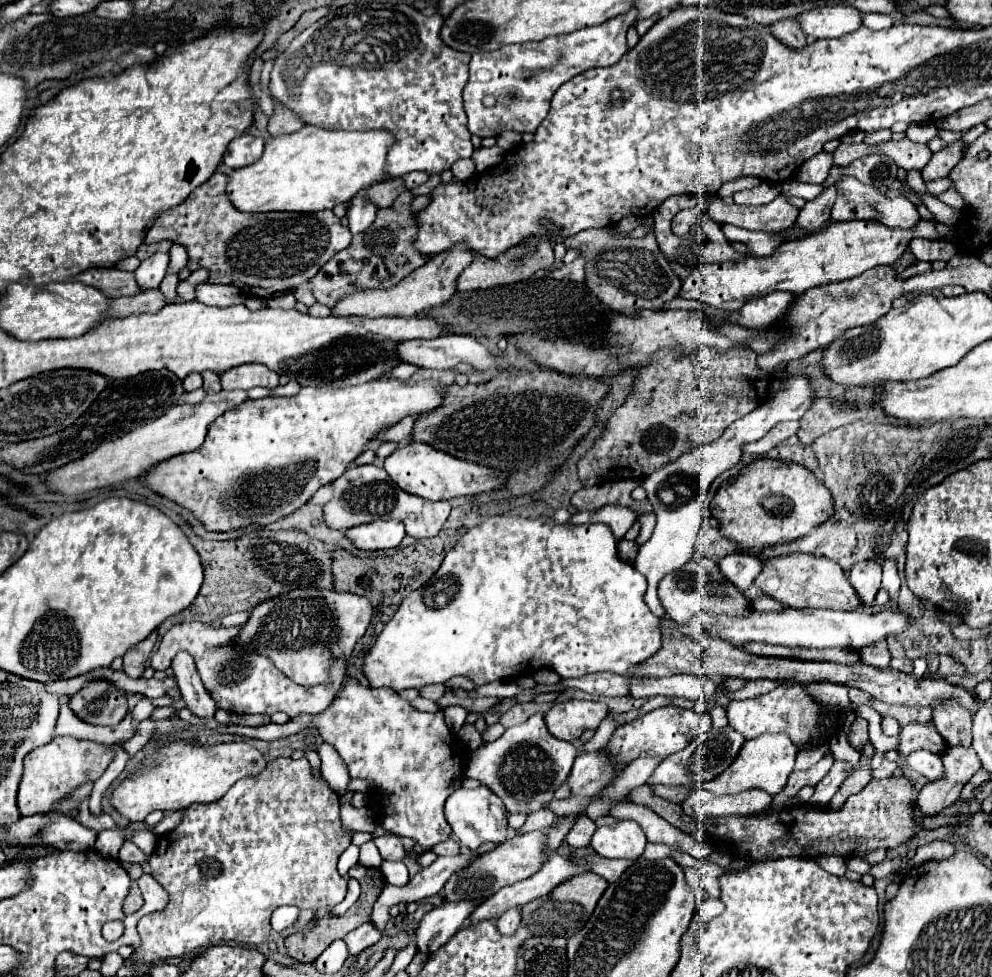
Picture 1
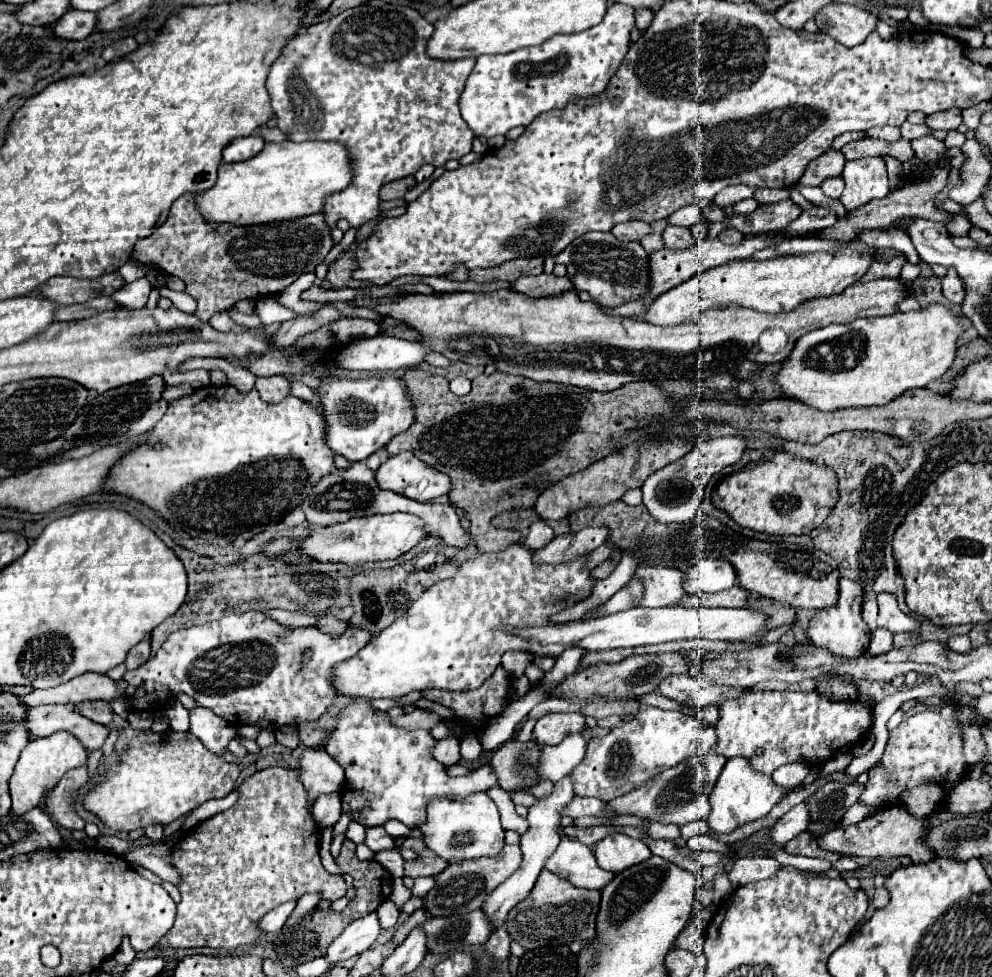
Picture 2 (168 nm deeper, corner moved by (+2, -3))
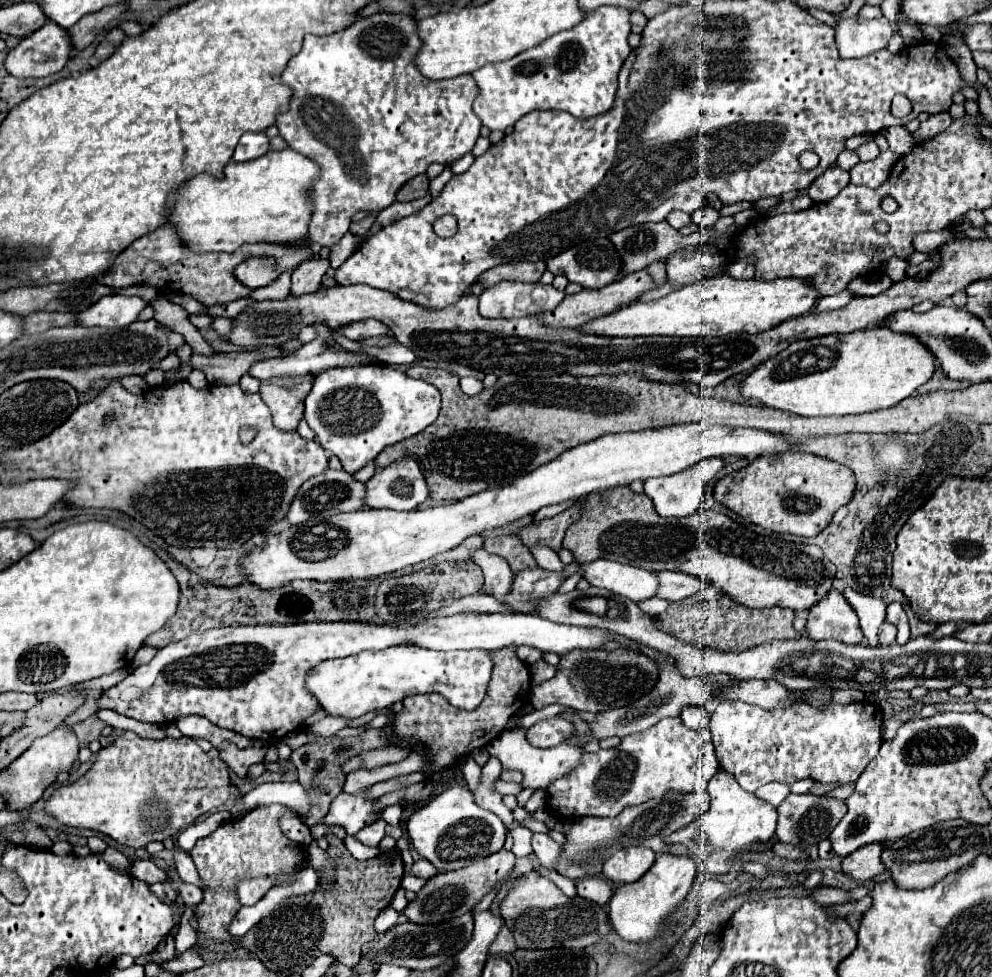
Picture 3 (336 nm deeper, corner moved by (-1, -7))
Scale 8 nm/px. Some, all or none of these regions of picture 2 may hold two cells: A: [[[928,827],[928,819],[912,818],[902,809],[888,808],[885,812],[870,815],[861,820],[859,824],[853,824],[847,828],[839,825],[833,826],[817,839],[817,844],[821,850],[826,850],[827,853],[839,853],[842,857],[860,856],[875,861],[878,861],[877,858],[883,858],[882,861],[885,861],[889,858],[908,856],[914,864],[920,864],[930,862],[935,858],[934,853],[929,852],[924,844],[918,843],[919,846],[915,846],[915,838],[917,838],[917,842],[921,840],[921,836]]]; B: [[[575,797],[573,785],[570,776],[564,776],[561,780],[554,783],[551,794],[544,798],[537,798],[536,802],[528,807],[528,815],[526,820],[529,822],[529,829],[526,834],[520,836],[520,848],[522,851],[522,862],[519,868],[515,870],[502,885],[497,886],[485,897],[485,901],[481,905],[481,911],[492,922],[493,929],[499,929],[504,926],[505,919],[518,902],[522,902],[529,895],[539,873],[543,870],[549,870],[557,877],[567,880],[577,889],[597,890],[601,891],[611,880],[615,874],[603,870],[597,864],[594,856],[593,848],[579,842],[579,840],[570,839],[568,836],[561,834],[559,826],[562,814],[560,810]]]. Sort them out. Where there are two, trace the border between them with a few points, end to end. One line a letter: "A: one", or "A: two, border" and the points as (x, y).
A: one
B: two, border (561, 834), (558, 844), (543, 863), (544, 868)

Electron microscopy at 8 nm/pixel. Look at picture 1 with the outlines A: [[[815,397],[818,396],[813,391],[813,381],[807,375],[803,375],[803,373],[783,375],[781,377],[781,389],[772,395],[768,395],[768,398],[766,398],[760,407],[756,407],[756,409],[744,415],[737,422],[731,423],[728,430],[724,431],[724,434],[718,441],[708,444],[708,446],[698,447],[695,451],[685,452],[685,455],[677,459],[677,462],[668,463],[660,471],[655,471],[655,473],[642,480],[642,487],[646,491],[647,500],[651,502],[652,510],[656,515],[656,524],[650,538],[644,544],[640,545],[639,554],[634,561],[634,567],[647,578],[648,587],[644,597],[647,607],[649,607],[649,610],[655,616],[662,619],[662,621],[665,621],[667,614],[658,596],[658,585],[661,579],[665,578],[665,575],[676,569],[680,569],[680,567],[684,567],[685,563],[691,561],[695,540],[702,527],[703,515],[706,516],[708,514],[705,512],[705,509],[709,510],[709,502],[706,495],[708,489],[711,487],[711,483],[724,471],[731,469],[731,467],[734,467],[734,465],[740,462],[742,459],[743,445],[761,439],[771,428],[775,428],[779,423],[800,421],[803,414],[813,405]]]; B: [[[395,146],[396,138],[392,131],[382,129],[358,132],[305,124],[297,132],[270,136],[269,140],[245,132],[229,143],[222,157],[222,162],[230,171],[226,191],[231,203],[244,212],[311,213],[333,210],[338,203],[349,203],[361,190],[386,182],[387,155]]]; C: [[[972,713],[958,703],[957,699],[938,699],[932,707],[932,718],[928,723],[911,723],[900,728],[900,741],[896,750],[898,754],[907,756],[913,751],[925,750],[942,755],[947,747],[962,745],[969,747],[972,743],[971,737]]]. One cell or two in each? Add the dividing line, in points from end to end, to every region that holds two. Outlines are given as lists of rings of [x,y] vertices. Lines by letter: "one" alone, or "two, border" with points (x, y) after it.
A: one
B: two, border (266, 140), (263, 145), (262, 154), (258, 159), (246, 166), (230, 171)
C: two, border (930, 721), (939, 734), (947, 746)

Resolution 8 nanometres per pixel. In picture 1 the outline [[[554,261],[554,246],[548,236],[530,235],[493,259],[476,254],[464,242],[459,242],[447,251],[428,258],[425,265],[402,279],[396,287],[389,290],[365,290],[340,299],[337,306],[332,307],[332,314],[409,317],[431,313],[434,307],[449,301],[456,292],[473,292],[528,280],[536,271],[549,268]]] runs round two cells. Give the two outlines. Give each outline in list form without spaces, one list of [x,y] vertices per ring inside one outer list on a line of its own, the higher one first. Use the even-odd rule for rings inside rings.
[[[530,235],[522,239],[517,245],[513,245],[513,247],[509,247],[506,251],[502,251],[498,257],[493,259],[476,254],[471,264],[465,267],[465,270],[458,276],[456,292],[473,292],[528,280],[532,278],[536,271],[549,268],[554,261],[556,261],[554,257],[554,246],[549,237]]]
[[[464,242],[455,243],[447,249],[447,251],[441,251],[436,255],[427,259],[425,265],[418,267],[416,271],[413,271],[412,275],[405,277],[396,287],[391,287],[389,290],[365,290],[360,293],[351,294],[344,299],[340,299],[337,302],[336,307],[332,307],[332,314],[334,315],[366,315],[368,317],[381,317],[381,316],[404,316],[409,317],[412,315],[422,315],[422,313],[431,313],[434,307],[443,305],[446,301],[449,301],[452,295],[456,293],[456,282],[465,267],[471,264],[476,252],[471,250]]]

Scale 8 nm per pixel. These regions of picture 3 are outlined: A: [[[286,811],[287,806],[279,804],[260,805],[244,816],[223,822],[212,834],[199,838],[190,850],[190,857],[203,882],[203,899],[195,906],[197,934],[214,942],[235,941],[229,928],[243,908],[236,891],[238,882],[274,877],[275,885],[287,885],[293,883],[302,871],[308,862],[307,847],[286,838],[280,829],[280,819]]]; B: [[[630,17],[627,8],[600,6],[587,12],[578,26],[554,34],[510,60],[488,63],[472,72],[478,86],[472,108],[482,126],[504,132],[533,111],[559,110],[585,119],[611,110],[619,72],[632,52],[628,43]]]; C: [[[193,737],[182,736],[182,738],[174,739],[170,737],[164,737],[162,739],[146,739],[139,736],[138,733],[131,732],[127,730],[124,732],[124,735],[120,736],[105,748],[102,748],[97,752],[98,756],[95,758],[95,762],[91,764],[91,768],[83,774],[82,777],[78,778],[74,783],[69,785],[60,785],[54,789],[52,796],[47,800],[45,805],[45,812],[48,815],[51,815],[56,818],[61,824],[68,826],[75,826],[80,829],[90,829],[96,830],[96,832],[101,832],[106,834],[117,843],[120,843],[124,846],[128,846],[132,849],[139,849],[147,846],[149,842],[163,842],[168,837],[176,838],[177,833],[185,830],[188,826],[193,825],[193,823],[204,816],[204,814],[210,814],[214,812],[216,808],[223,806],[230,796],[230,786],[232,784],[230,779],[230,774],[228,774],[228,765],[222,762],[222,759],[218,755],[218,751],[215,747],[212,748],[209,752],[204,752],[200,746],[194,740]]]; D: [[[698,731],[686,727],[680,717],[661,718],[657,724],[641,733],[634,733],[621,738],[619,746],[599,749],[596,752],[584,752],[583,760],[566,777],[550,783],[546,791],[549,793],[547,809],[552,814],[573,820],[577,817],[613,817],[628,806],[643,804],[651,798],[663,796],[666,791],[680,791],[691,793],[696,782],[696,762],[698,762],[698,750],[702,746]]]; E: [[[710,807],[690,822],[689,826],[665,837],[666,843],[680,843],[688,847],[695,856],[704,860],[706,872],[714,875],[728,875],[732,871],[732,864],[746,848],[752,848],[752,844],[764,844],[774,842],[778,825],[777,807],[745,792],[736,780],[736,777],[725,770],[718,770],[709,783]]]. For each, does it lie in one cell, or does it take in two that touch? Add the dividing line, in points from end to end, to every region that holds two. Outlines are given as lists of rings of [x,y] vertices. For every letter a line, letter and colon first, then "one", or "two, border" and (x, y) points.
A: one
B: one
C: one
D: one
E: one

